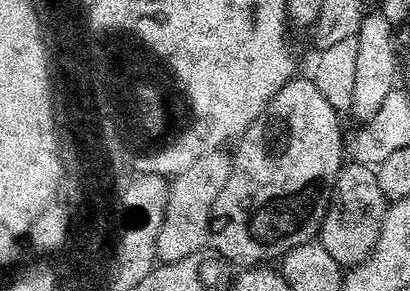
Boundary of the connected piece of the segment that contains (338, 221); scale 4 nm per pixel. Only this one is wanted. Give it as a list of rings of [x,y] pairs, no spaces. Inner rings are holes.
[[[355,161],[345,162],[338,173],[336,188],[332,191],[332,204],[328,206],[328,212],[320,226],[318,242],[322,245],[322,249],[326,249],[326,253],[330,253],[330,257],[334,257],[334,261],[338,261],[341,268],[357,267],[359,263],[366,261],[366,257],[374,249],[389,206],[389,200],[384,198],[382,189],[378,185],[376,167]]]

